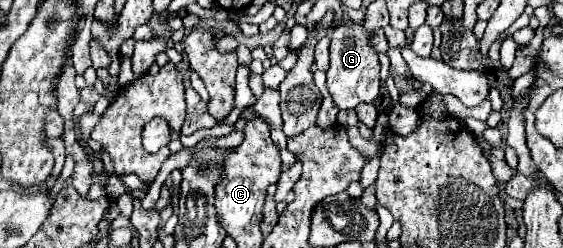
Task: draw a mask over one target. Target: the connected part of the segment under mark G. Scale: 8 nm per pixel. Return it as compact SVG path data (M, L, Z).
M351 19L331 31L331 65L327 69L327 91L333 97L333 103L345 111L353 109L359 103L371 103L379 95L379 59L377 51L369 47L371 31L365 31L361 23Z

